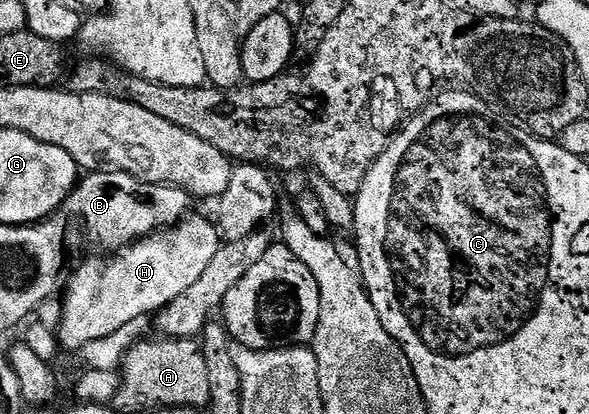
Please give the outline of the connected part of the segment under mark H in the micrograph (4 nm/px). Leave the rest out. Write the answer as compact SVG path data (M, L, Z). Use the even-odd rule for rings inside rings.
M186 216L174 226L158 230L146 238L138 238L123 250L115 251L111 256L104 256L108 258L88 258L73 272L72 279L69 282L67 279L62 290L63 310L58 329L59 345L65 351L83 351L92 341L110 336L130 320L135 320L138 316L155 315L157 310L170 304L170 300L182 296L182 292L186 292L190 284L196 283L202 277L202 272L206 272L210 260L214 260L214 256L220 251L222 239L211 217L192 217Z

